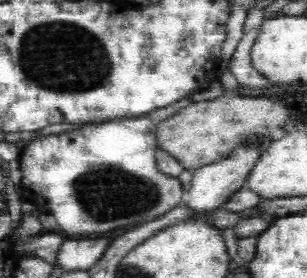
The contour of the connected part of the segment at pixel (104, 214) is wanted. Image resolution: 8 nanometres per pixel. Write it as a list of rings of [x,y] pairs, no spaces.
[[[186,96],[147,116],[106,124],[84,123],[76,130],[30,139],[18,158],[24,200],[53,214],[66,238],[102,237],[104,232],[124,228],[124,224],[142,224],[164,216],[183,204],[186,193],[180,178],[158,169],[155,130],[160,121],[190,104],[192,100]]]

